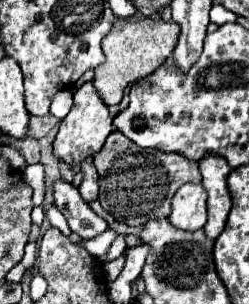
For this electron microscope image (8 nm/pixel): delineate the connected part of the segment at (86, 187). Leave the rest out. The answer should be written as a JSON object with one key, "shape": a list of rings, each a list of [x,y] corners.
{"shape":[[[86,158],[82,164],[80,164],[80,172],[84,174],[84,180],[82,184],[78,186],[80,190],[80,196],[86,204],[92,204],[96,198],[98,198],[98,174],[96,174],[96,168],[92,164],[92,158]]]}

